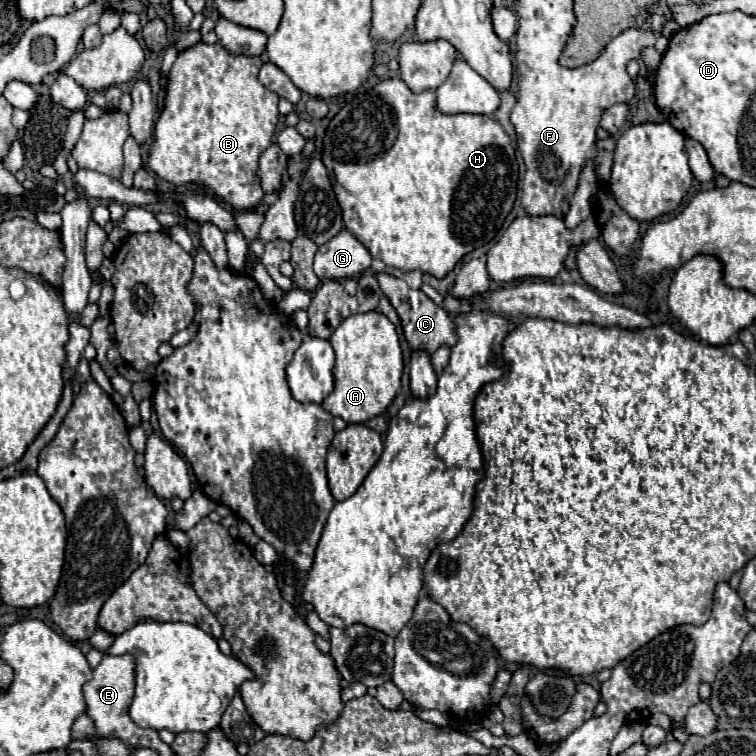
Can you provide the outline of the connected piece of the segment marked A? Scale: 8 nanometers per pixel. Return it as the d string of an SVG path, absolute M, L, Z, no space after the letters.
M380 311L350 315L332 333L330 343L336 353L334 391L322 401L322 407L346 423L366 423L386 411L402 389L404 359L396 325Z

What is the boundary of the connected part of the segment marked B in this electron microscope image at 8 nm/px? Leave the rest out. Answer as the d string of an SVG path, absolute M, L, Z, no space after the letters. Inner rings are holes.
M200 41L184 49L168 73L164 111L154 125L156 139L152 143L148 167L176 187L188 183L208 187L240 213L254 209L264 197L258 177L258 157L272 145L272 135L280 115L278 95L258 81L260 67L260 57L232 57L220 43L206 45Z

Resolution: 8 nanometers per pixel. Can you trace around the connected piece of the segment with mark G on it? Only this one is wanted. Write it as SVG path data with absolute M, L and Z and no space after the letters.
M346 229L332 237L326 245L318 247L314 257L314 273L324 281L340 281L360 277L370 269L370 251Z

